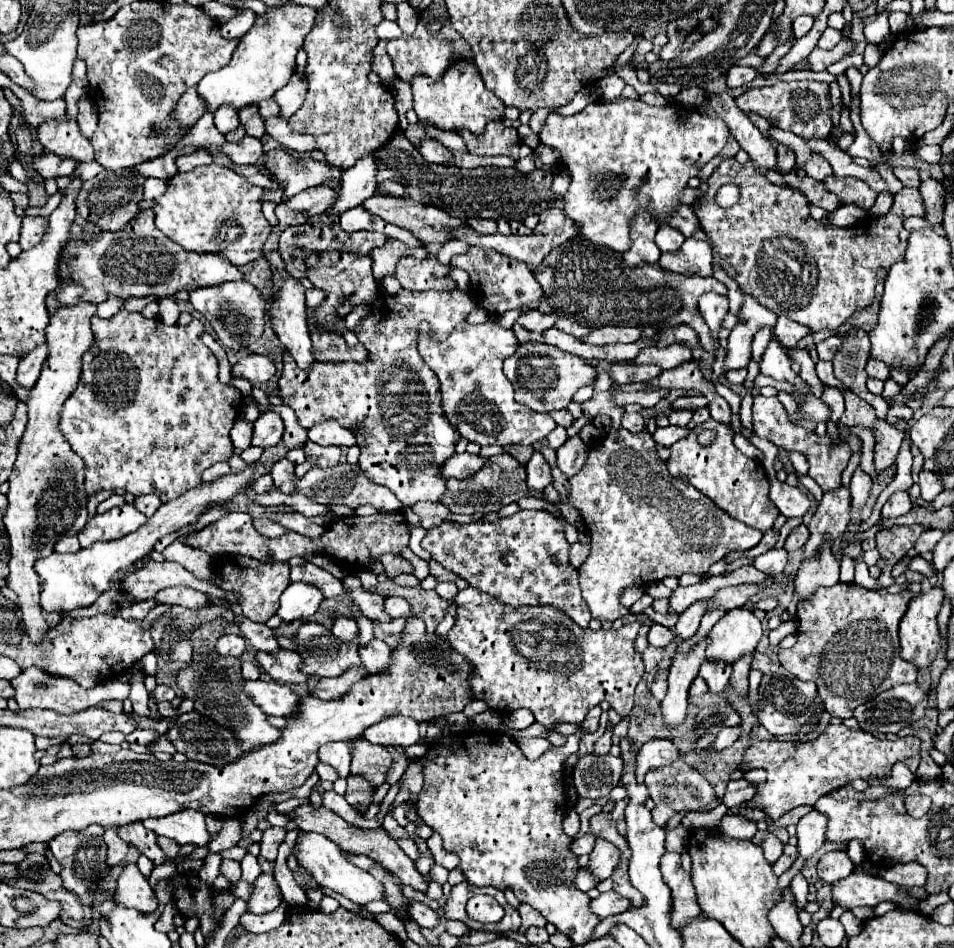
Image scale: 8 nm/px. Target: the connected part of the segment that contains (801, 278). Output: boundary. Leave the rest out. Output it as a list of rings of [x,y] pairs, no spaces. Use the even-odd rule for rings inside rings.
[[[725,158],[719,168],[709,176],[707,182],[709,190],[705,198],[699,200],[695,214],[701,222],[701,228],[705,234],[717,244],[719,248],[719,264],[721,268],[739,284],[739,288],[753,296],[759,304],[767,306],[771,312],[785,314],[791,320],[809,326],[813,332],[819,330],[837,330],[841,324],[845,324],[847,318],[851,318],[857,310],[863,310],[873,304],[875,300],[875,286],[879,282],[885,282],[885,276],[889,268],[895,262],[905,260],[905,248],[907,242],[899,240],[899,232],[903,230],[903,218],[919,216],[925,218],[923,200],[917,188],[903,188],[889,214],[875,218],[869,216],[861,226],[851,228],[833,228],[829,222],[813,220],[809,214],[809,200],[803,198],[797,190],[775,186],[765,176],[761,176],[755,168],[755,164],[749,160],[747,164],[739,164],[735,158]],[[735,184],[739,186],[739,202],[721,208],[715,202],[715,194],[721,186]]]

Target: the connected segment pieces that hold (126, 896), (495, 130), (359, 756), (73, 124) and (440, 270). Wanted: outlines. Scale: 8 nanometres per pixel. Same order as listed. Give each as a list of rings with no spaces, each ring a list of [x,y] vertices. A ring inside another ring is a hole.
[[[127,864],[119,876],[115,898],[123,902],[123,906],[137,908],[141,912],[155,912],[159,902],[155,898],[149,880],[139,872],[137,864]]]
[[[489,122],[485,132],[475,136],[469,130],[459,130],[459,136],[467,144],[467,150],[477,156],[509,156],[519,158],[517,130],[507,122]]]
[[[365,738],[349,740],[351,746],[351,774],[361,774],[373,786],[381,786],[385,782],[385,774],[393,762],[387,748],[367,742]]]
[[[67,116],[51,119],[37,126],[37,140],[43,148],[59,154],[61,158],[75,158],[77,162],[91,162],[93,150],[89,140],[81,134],[78,122]]]
[[[401,258],[397,262],[395,276],[403,288],[411,292],[425,292],[425,290],[453,290],[457,288],[455,280],[449,278],[449,266],[441,264],[437,258]]]

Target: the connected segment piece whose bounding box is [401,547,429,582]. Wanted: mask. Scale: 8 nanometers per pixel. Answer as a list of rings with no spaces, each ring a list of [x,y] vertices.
[[[408,547],[403,548],[401,555],[413,565],[413,574],[420,582],[429,575],[428,562],[415,555]]]

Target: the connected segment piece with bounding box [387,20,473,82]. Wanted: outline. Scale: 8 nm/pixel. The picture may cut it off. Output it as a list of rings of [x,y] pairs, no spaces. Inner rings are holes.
[[[419,20],[417,24],[417,30],[415,34],[403,34],[401,38],[395,38],[395,40],[389,40],[387,44],[387,54],[391,56],[393,60],[393,68],[395,68],[395,74],[397,78],[405,80],[405,82],[411,82],[411,78],[417,74],[417,72],[423,72],[427,74],[429,78],[433,80],[439,80],[443,76],[443,72],[451,66],[451,62],[459,60],[459,58],[469,58],[473,60],[471,56],[471,48],[467,46],[467,42],[461,38],[461,34],[451,26],[451,22],[445,22],[445,26],[441,28],[439,34],[431,34],[427,30],[427,24],[425,20]]]

